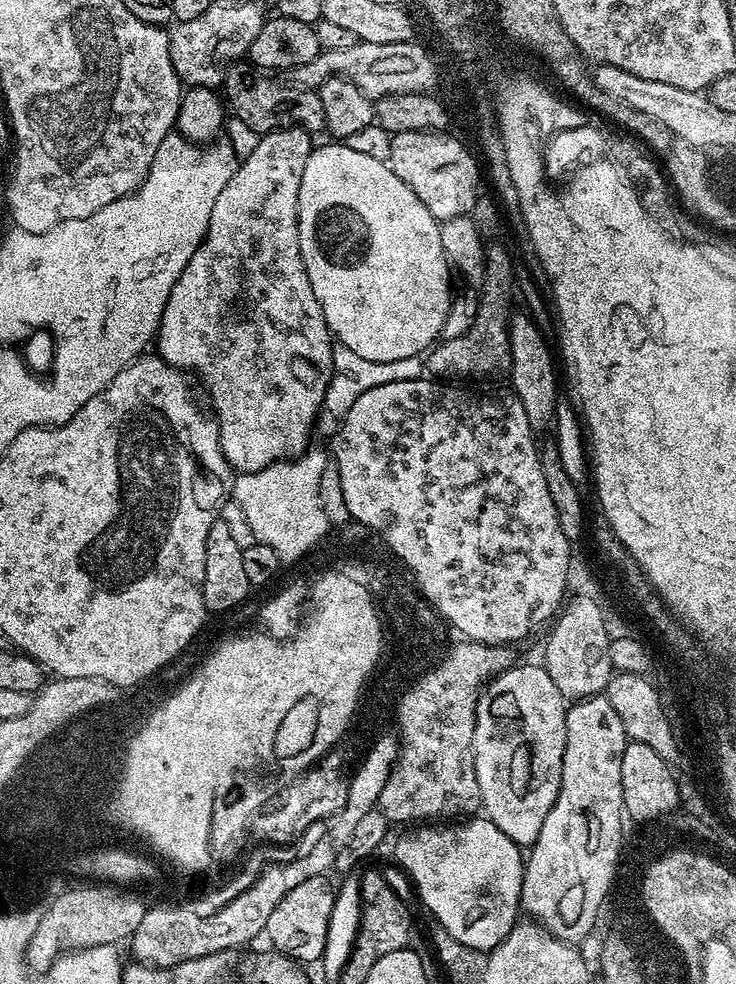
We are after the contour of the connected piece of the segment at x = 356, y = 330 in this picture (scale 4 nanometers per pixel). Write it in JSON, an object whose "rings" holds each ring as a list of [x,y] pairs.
{"rings":[[[346,142],[328,143],[332,144],[313,147],[310,158],[306,158],[306,170],[302,170],[302,186],[298,186],[298,238],[302,246],[302,262],[306,266],[310,286],[314,286],[314,298],[318,298],[318,306],[322,306],[328,329],[339,347],[354,350],[354,354],[370,362],[398,362],[398,358],[420,356],[440,336],[454,295],[452,280],[448,277],[448,256],[442,246],[441,221],[436,220],[430,210],[426,210],[422,198],[418,198],[418,194],[414,194],[414,190],[410,190],[410,186],[406,186],[406,182],[402,182],[402,178],[398,178],[398,174],[394,174],[385,161],[369,158],[358,150],[350,150]]]}

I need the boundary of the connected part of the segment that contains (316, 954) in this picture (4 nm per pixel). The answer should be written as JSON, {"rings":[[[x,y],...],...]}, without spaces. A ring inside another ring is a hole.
{"rings":[[[327,875],[306,878],[306,882],[294,886],[278,906],[270,913],[270,922],[266,922],[264,932],[273,949],[291,960],[319,961],[326,950],[326,934],[329,929],[330,912],[334,907],[337,889],[328,881]]]}

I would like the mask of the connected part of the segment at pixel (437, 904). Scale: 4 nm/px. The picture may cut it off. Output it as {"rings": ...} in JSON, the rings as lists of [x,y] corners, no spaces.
{"rings":[[[468,818],[443,826],[416,826],[405,832],[408,833],[396,844],[396,860],[416,883],[420,900],[429,908],[431,919],[440,916],[440,920],[444,920],[443,928],[458,942],[475,951],[487,954],[498,947],[518,923],[519,916],[516,915],[522,912],[520,895],[526,860],[521,845],[502,834],[502,830],[498,830],[498,826],[494,826],[494,822],[487,818]]]}

